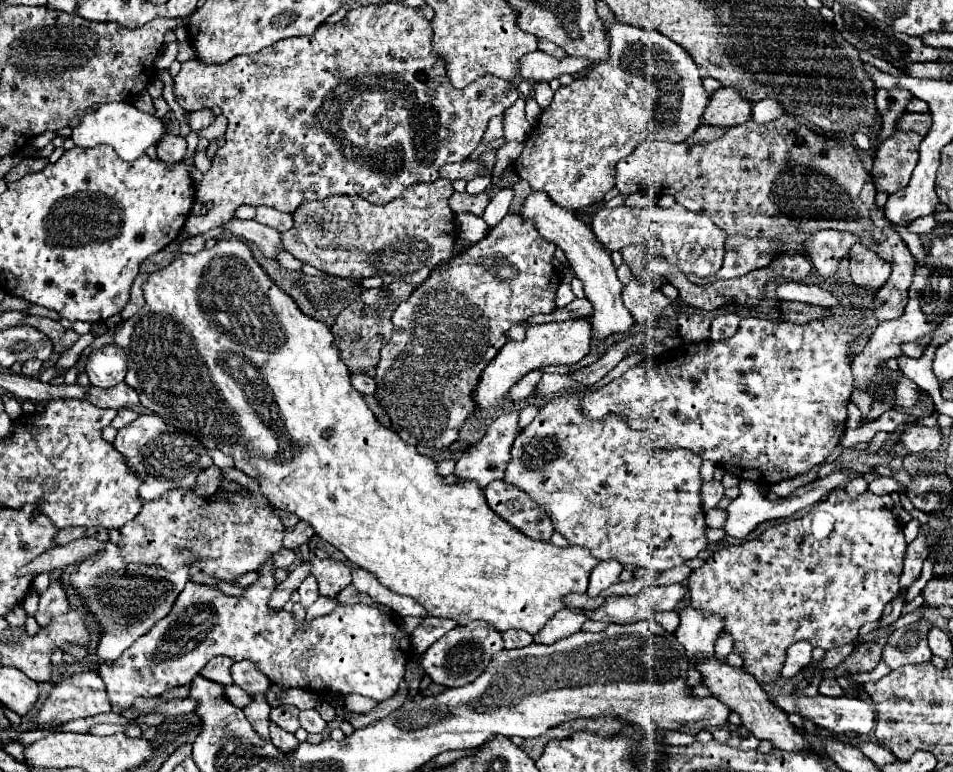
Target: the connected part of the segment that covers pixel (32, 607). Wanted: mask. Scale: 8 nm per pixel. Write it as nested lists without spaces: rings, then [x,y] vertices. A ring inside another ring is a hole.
[[[31,589],[30,592],[24,598],[22,602],[22,607],[24,608],[27,614],[34,616],[37,611],[38,604],[39,595],[35,590]]]

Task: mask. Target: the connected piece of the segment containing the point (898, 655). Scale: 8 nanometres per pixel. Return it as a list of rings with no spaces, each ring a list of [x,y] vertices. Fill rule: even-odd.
[[[917,621],[913,625],[901,627],[891,633],[885,649],[883,649],[883,661],[891,667],[903,667],[903,665],[915,665],[925,663],[931,659],[931,649],[927,645],[927,629],[933,627],[931,621]]]

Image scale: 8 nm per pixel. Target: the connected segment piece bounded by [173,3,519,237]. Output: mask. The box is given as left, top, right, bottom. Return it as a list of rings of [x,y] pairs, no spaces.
[[[379,3],[379,5],[351,9],[345,19],[337,21],[335,25],[321,25],[311,37],[283,39],[283,41],[263,49],[261,53],[255,53],[255,61],[249,55],[239,55],[239,57],[227,61],[225,65],[203,65],[197,59],[183,63],[181,71],[173,79],[175,101],[185,111],[197,111],[203,107],[211,109],[213,105],[221,107],[221,113],[227,117],[229,129],[231,129],[231,133],[225,133],[227,143],[215,153],[215,157],[211,161],[211,169],[203,175],[203,181],[199,183],[199,187],[195,191],[195,199],[199,203],[211,203],[213,209],[209,209],[207,215],[199,215],[199,217],[191,215],[185,223],[187,235],[193,237],[193,235],[205,233],[213,227],[219,227],[219,225],[231,221],[231,217],[235,217],[237,207],[241,207],[241,205],[253,205],[253,207],[267,205],[267,207],[279,209],[283,213],[293,213],[305,201],[323,201],[325,197],[331,197],[331,195],[359,195],[373,205],[385,205],[385,203],[393,201],[395,197],[399,197],[409,185],[435,181],[439,177],[439,169],[443,165],[467,159],[481,143],[489,119],[495,115],[501,115],[505,109],[509,109],[517,101],[519,91],[513,87],[511,81],[499,79],[495,75],[483,75],[477,81],[473,81],[471,85],[467,85],[465,89],[455,89],[449,83],[443,59],[431,47],[429,35],[431,35],[431,23],[421,15],[419,9],[405,7],[403,3]]]

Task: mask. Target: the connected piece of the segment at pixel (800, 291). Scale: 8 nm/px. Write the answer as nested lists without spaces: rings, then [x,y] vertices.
[[[785,281],[777,285],[777,295],[785,301],[801,301],[801,303],[811,303],[819,307],[835,307],[841,301],[831,295],[829,291],[821,289],[819,285],[807,285],[807,283],[795,283],[795,281]]]

